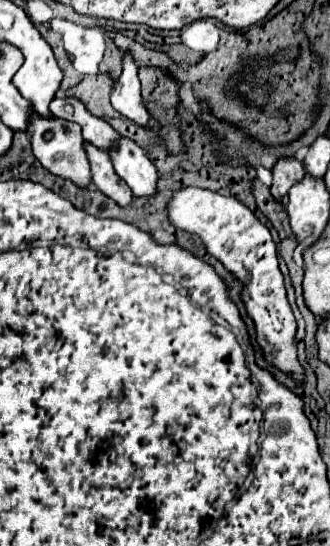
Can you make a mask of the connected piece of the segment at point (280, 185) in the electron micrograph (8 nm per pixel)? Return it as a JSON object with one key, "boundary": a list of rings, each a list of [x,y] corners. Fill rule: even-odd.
{"boundary":[[[284,158],[272,168],[272,174],[274,174],[274,182],[270,188],[272,196],[276,202],[284,202],[284,198],[288,196],[288,190],[304,178],[306,170],[304,170],[300,160]]]}

